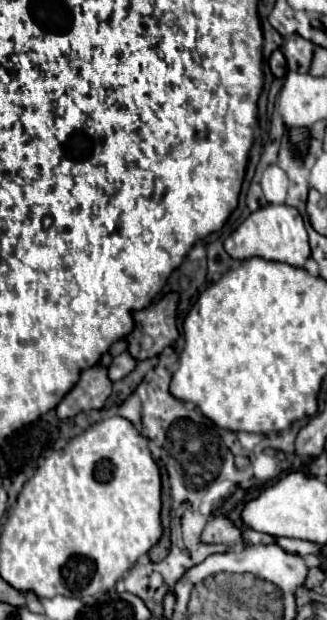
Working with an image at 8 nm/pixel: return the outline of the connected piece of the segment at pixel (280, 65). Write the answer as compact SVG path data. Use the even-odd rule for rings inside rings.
M276 50L270 56L270 70L272 70L274 76L284 76L286 74L286 60L284 60L284 54L280 50Z

